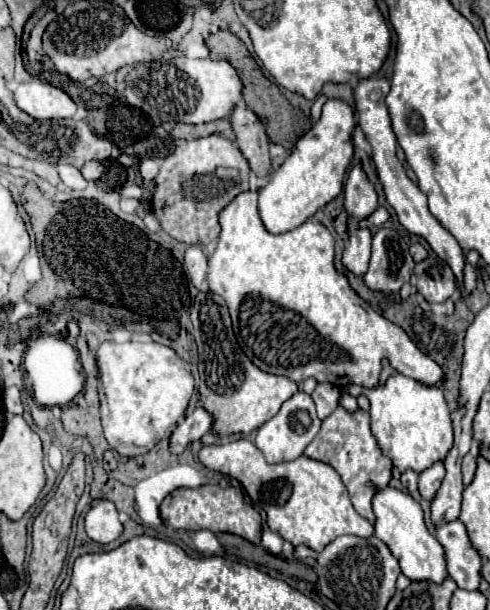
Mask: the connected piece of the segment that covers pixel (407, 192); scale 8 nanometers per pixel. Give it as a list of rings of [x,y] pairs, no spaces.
[[[371,76],[371,78],[363,78],[359,80],[359,84],[353,90],[355,94],[355,110],[357,110],[357,118],[359,118],[359,126],[363,128],[369,144],[371,144],[371,156],[379,174],[379,180],[383,182],[385,194],[389,204],[395,208],[399,222],[411,232],[417,234],[421,238],[425,238],[429,242],[429,246],[435,250],[437,256],[441,256],[453,270],[453,274],[457,276],[459,286],[463,284],[463,252],[461,246],[457,244],[457,240],[439,224],[439,220],[429,212],[427,208],[427,196],[417,188],[417,184],[413,184],[409,180],[409,176],[405,174],[403,164],[397,160],[395,150],[397,150],[397,138],[395,132],[391,128],[391,118],[385,106],[385,96],[389,94],[389,80],[385,76]]]

